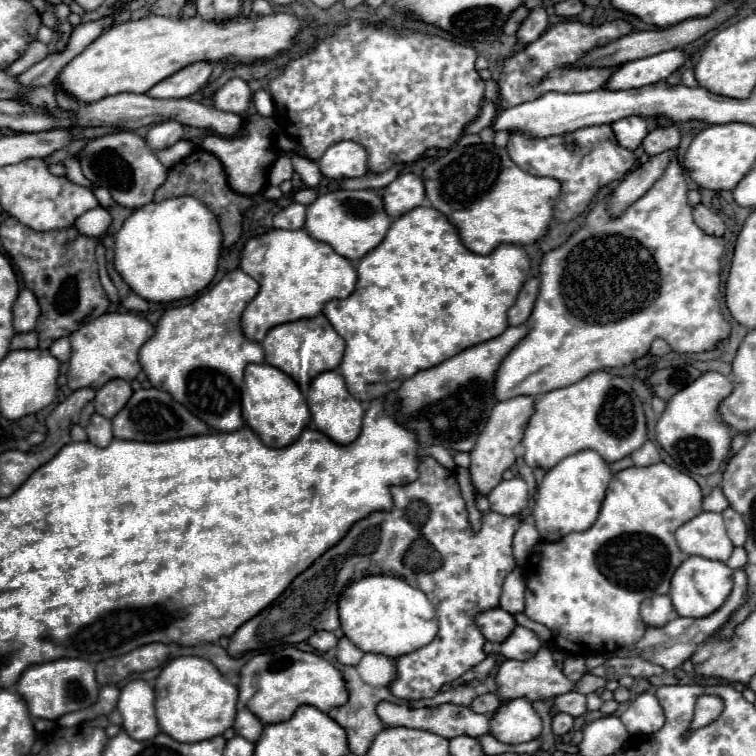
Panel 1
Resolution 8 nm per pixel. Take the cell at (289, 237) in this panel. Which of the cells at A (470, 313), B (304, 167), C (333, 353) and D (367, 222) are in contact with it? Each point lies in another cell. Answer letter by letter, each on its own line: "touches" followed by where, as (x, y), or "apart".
A: touches (349, 294)
B: apart
C: touches (290, 321)
D: touches (329, 245)

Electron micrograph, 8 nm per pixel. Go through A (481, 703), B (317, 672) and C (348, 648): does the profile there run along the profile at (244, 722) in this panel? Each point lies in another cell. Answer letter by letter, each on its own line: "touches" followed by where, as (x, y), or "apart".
A: apart
B: touches (253, 713)
C: apart

